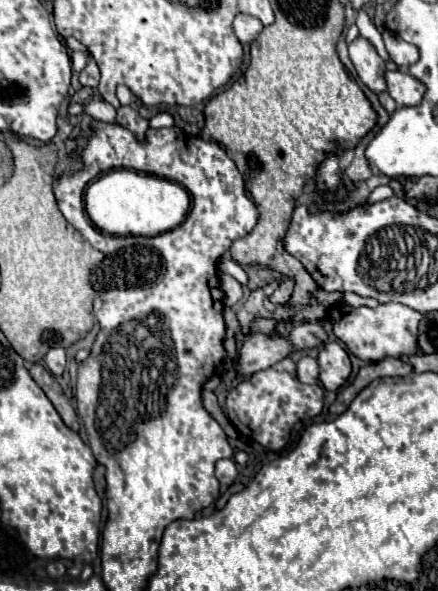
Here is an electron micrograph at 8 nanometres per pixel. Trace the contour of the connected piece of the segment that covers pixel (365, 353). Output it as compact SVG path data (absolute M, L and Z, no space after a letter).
M346 301L334 303L328 309L328 319L332 323L334 335L358 357L364 361L380 361L388 355L404 357L416 353L416 331L420 313L400 305L400 303L382 303L376 309L370 307L350 307Z

